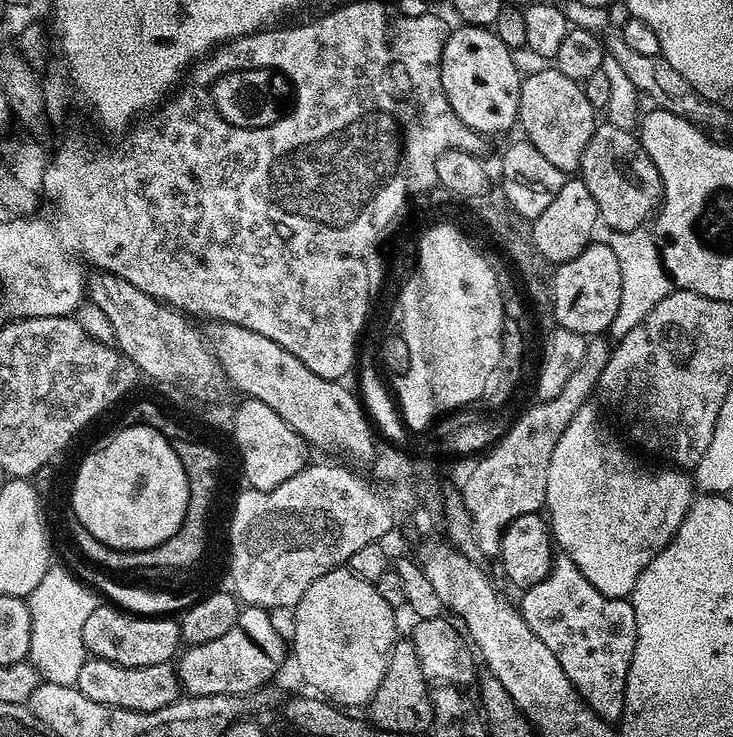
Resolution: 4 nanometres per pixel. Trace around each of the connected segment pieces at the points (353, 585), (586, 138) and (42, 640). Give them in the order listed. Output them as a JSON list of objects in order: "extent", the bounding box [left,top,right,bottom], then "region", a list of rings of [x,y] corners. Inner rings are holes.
[{"extent":[290,566,398,710],"region":[[[348,566],[334,568],[310,585],[291,615],[290,652],[291,655],[292,652],[296,655],[296,668],[300,671],[301,678],[312,687],[309,689],[345,710],[360,710],[368,705],[378,686],[382,686],[388,659],[392,656],[392,646],[398,639],[397,613],[388,605],[386,598],[378,594],[375,583],[363,580]]]},{"extent":[518,66,598,174],"region":[[[555,66],[540,67],[544,68],[530,73],[529,76],[527,73],[520,81],[518,124],[521,129],[524,127],[523,135],[528,143],[534,146],[534,150],[538,150],[538,154],[545,156],[554,166],[558,166],[558,170],[562,170],[565,174],[572,174],[579,169],[582,154],[586,154],[586,142],[590,142],[598,123],[598,117],[596,117],[598,109],[590,106],[581,81],[566,78],[566,74],[562,74]]]},{"extent":[26,566,98,686],"region":[[[52,566],[42,582],[38,582],[38,586],[34,586],[34,590],[26,598],[32,615],[28,660],[49,684],[74,686],[78,682],[78,673],[82,671],[86,659],[86,618],[90,618],[90,614],[94,614],[98,606],[97,593],[89,588],[82,581],[75,580],[66,569]]]}]

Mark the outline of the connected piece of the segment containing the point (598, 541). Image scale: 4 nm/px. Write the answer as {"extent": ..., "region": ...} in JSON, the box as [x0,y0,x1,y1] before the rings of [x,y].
{"extent":[546,402,694,600],"region":[[[592,402],[584,404],[582,410],[578,410],[578,414],[574,414],[574,418],[570,418],[570,426],[566,426],[566,434],[562,434],[562,438],[558,438],[558,446],[554,446],[554,454],[550,458],[550,471],[546,473],[546,516],[550,521],[550,531],[555,547],[563,555],[569,556],[574,562],[574,566],[578,566],[578,570],[582,570],[582,575],[585,576],[586,582],[590,582],[590,586],[594,586],[594,590],[598,590],[603,596],[608,597],[609,600],[622,600],[631,597],[634,586],[642,574],[642,570],[646,570],[646,566],[650,566],[650,562],[672,541],[674,534],[682,526],[682,522],[686,518],[686,514],[690,510],[694,499],[694,480],[687,471],[675,466],[647,468],[604,425],[604,420],[600,417],[600,412],[594,405],[595,403]]]}

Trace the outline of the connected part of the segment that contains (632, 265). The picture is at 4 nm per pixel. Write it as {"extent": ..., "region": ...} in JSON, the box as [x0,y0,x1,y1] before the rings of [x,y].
{"extent":[606,228,672,339],"region":[[[648,228],[612,232],[606,242],[618,257],[622,273],[622,302],[609,328],[613,339],[625,337],[672,290],[671,277],[661,262],[659,243]]]}

